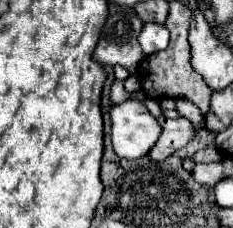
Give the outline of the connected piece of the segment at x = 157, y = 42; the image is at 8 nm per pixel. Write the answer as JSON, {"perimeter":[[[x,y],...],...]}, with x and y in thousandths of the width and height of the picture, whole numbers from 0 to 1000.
{"perimeter":[[[627,101],[609,127],[609,154],[592,162],[601,197],[609,197],[609,232],[618,241],[652,241],[670,224],[695,224],[721,206],[721,136],[704,110],[670,110],[670,101]]]}

